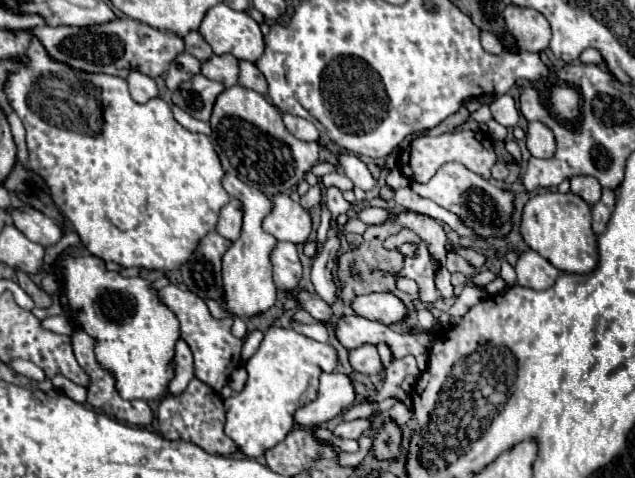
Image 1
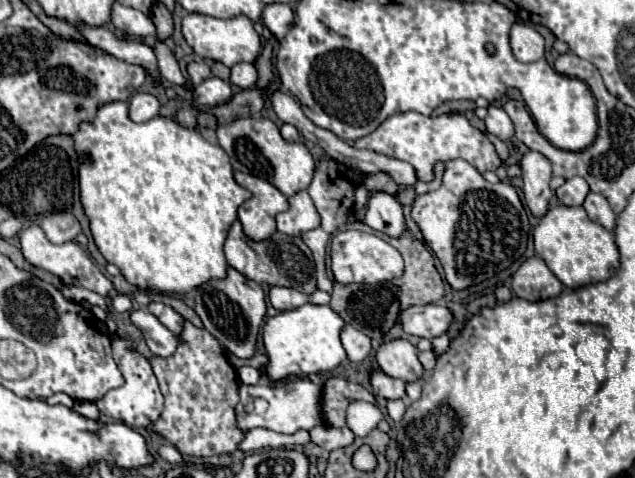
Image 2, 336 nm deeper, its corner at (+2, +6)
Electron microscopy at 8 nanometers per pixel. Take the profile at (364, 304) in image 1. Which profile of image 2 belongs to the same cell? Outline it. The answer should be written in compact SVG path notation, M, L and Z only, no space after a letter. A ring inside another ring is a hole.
M426 304L426 306L412 306L400 312L400 324L406 334L414 334L420 338L436 338L448 332L454 314L446 306Z

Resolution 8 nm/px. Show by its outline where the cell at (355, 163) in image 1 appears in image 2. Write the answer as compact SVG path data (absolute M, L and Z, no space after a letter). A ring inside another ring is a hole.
M376 192L368 200L368 212L364 220L372 230L390 238L400 238L406 232L406 220L398 200L386 192Z

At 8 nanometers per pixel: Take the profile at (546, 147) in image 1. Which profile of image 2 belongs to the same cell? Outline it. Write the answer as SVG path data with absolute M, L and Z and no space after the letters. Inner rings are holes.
M526 152L520 160L520 168L522 168L522 178L524 178L524 200L526 206L530 208L532 216L540 218L546 214L548 210L548 202L552 198L552 190L548 186L550 178L552 178L552 166L548 162L548 158L544 158L540 152Z

